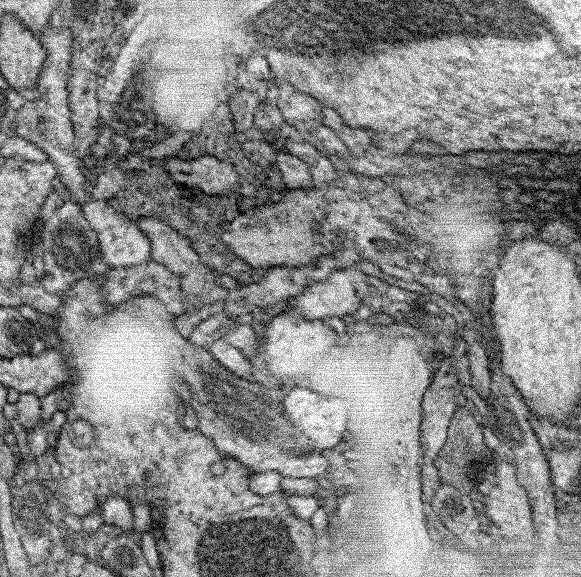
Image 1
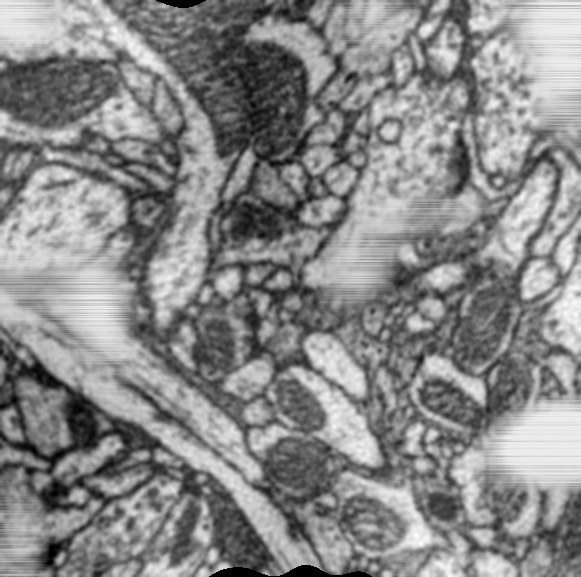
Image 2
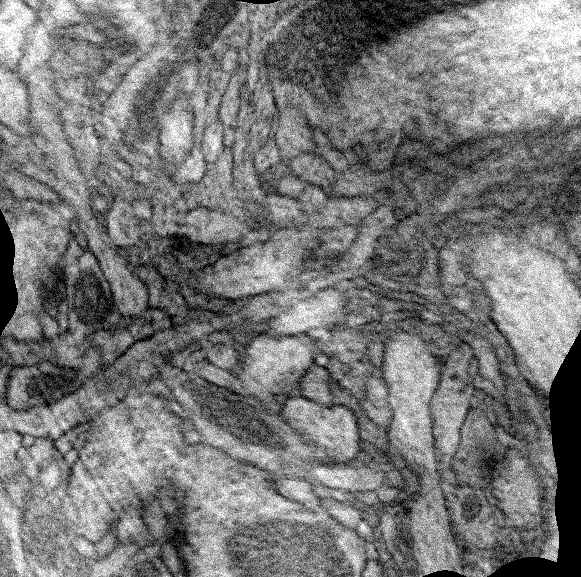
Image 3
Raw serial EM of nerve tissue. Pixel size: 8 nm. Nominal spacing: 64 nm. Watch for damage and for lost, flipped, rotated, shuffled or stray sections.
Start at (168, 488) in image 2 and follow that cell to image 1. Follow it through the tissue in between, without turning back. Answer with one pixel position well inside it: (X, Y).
(455, 512)

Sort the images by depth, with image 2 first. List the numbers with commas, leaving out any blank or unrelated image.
2, 3, 1

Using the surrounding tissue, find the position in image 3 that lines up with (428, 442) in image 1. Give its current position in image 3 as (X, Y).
(443, 446)

